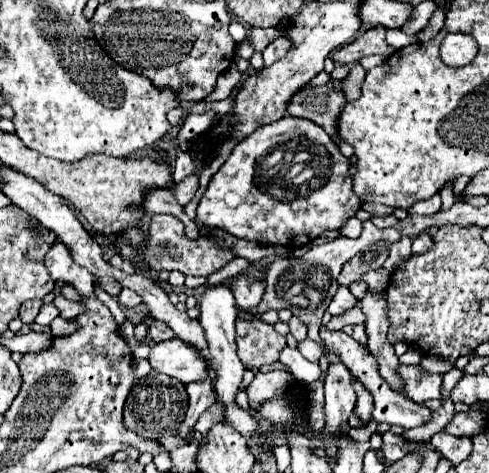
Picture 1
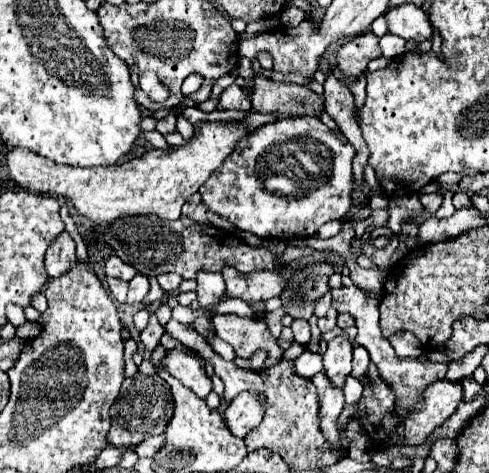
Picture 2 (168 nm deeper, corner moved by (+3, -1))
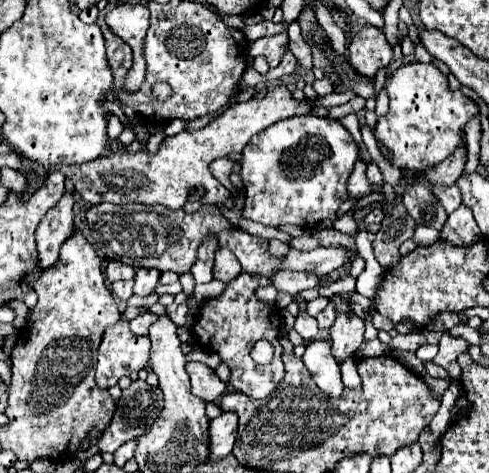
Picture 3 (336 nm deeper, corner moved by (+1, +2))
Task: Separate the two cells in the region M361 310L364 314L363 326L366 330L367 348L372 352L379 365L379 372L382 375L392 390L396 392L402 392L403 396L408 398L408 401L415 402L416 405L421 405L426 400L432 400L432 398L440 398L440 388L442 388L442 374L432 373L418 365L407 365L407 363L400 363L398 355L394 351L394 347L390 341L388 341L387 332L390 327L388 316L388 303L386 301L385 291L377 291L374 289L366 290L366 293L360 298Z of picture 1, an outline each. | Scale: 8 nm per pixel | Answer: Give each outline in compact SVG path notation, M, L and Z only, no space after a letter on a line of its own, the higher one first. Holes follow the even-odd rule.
M384 289L381 291L366 290L359 303L361 303L361 310L365 318L363 323L367 336L365 346L377 358L382 378L388 382L392 390L402 392L402 381L397 377L397 366L401 363L387 337L390 322Z
M401 363L397 366L397 377L402 381L403 396L408 401L421 405L426 400L440 398L440 388L442 388L442 374L432 373L418 365L407 365Z

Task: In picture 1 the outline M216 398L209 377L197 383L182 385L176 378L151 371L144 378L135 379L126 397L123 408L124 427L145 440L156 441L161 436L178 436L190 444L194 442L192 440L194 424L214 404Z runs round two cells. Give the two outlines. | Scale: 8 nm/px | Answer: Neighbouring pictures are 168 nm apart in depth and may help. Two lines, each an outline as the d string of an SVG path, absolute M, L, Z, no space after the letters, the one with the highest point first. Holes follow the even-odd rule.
M151 371L144 378L136 378L123 408L123 423L145 440L156 441L161 436L175 436L188 408L188 394L185 385L168 375Z
M209 377L197 383L185 385L185 388L188 394L188 408L176 436L190 444L194 442L192 440L194 424L214 404L217 395Z

